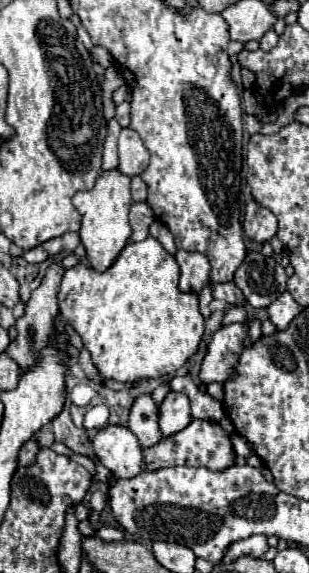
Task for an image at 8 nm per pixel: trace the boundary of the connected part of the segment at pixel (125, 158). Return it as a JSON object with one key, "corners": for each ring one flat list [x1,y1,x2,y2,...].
{"corners":[[122,128,118,138,118,158,120,158,120,172,128,174,130,178,142,174,148,166,150,152,144,146,142,138,132,128]]}

